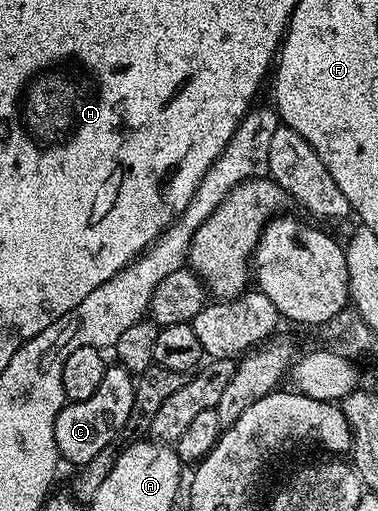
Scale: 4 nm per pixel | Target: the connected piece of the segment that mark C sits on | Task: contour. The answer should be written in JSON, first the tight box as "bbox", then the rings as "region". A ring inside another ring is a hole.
{"bbox":[54,366,136,466],"region":[[[109,366],[102,374],[98,390],[82,402],[65,403],[63,410],[54,422],[54,440],[56,448],[65,461],[83,466],[107,446],[113,443],[120,431],[128,428],[128,419],[134,410],[134,390],[136,380],[133,373],[119,366]]]}

